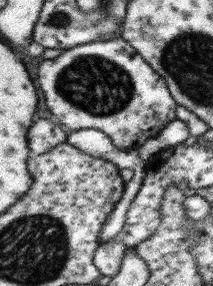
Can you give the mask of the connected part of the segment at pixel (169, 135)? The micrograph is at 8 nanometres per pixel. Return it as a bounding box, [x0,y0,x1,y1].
[137,119,189,161]

